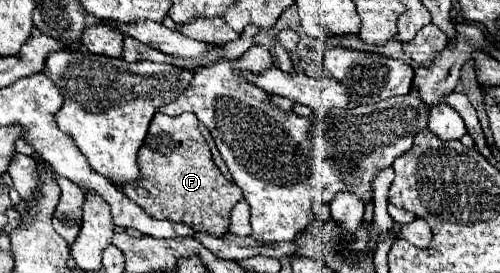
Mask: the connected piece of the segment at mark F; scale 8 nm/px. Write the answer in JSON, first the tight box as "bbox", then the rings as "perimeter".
{"bbox":[120,112,242,236],"perimeter":[[[158,112],[138,152],[140,180],[124,184],[120,190],[156,220],[184,222],[196,232],[222,236],[228,232],[230,212],[242,200],[242,192],[216,168],[198,126],[198,118],[192,112],[182,112],[174,118]]]}

